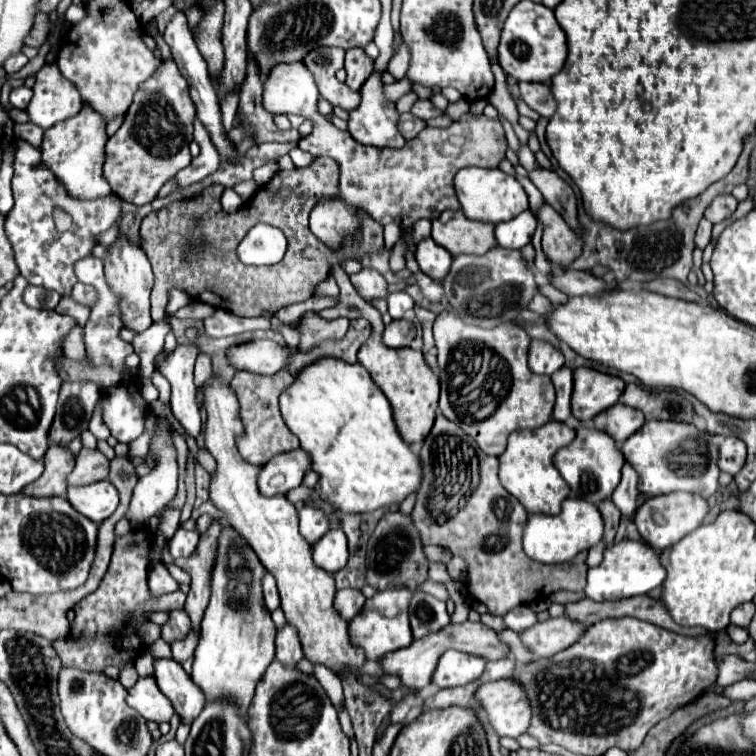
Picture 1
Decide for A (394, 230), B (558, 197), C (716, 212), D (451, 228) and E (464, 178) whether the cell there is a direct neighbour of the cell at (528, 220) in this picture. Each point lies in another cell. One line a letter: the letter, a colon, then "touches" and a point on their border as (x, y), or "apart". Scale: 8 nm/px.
A: apart
B: apart
C: apart
D: touches (494, 235)
E: touches (512, 218)

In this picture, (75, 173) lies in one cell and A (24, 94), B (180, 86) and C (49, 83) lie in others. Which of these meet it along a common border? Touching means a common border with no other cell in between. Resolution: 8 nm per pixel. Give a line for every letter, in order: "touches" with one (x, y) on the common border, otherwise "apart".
A: apart
B: touches (102, 168)
C: touches (65, 120)

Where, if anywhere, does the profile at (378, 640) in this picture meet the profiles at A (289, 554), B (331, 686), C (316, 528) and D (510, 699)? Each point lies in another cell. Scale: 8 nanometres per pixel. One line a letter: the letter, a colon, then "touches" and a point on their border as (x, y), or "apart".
A: touches (354, 643)
B: apart
C: apart
D: apart

